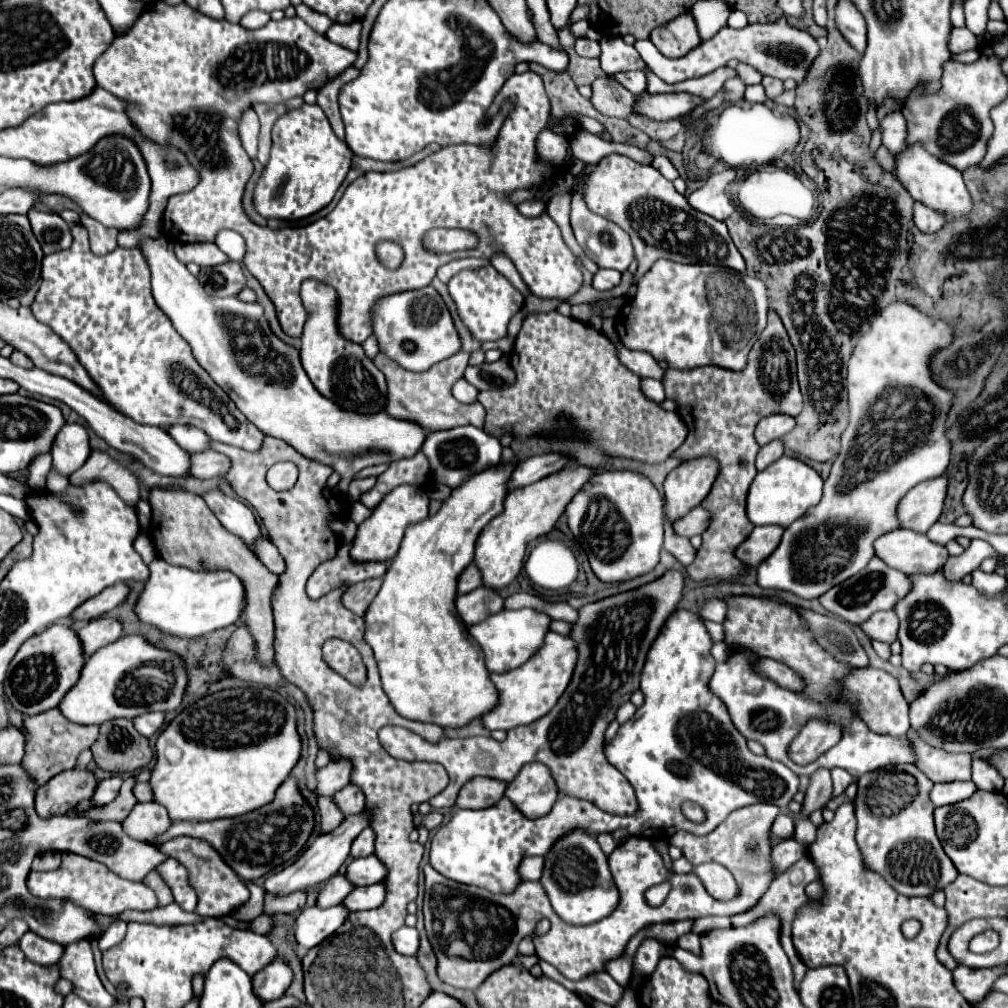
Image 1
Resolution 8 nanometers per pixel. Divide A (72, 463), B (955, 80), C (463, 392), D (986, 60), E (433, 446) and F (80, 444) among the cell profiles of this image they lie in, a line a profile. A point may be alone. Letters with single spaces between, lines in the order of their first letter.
A F
B D
C
E

